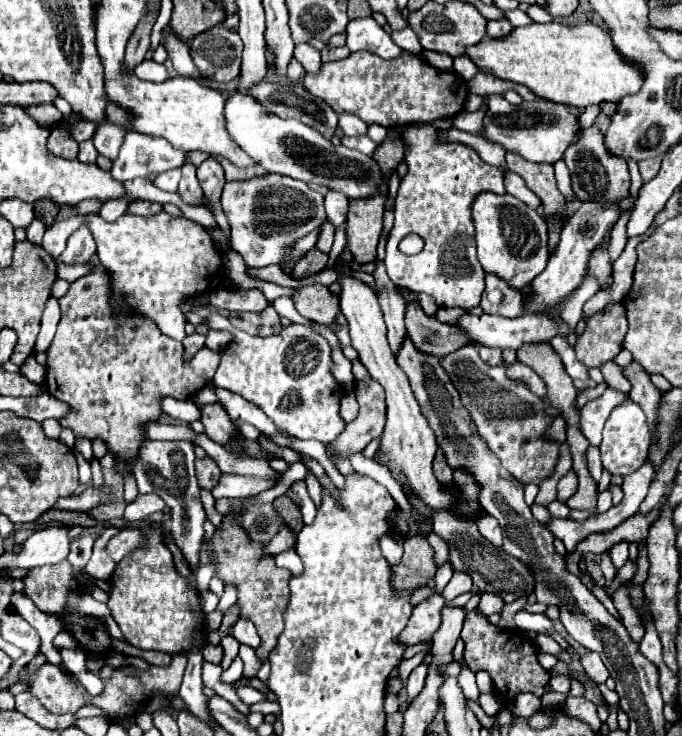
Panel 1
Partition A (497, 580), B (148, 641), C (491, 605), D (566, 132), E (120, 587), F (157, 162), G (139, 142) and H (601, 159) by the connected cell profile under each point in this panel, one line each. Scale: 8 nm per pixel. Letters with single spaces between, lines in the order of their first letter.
A
B E
C
D
F G
H

